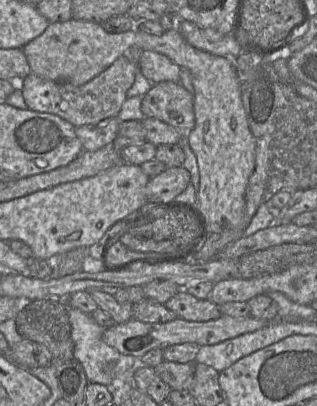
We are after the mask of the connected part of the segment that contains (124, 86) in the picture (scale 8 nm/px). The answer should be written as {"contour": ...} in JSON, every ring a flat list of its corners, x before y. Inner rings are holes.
{"contour":[[122,55,102,73,80,86,47,80,33,73,18,82,18,85,28,109,57,115,75,127,95,125,104,119,118,116,138,70,139,64]]}

